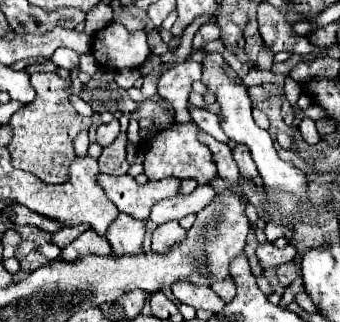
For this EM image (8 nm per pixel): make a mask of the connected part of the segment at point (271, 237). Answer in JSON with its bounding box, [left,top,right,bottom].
[264,222,292,242]

